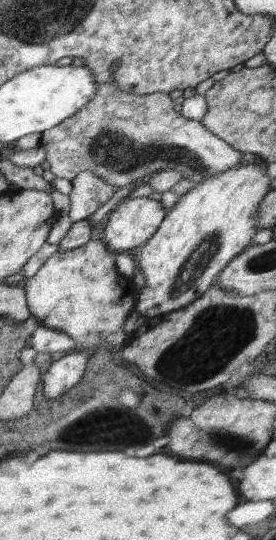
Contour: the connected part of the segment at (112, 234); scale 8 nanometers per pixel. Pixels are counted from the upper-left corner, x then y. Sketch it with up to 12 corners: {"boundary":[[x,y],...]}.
{"boundary":[[157,196],[111,211],[104,243],[136,252],[165,219]]}

